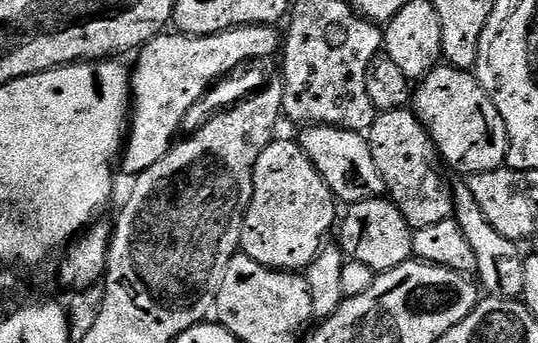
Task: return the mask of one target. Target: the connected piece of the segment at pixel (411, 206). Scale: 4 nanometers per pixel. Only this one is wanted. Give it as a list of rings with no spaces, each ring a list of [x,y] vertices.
[[[379,113],[367,132],[371,157],[375,157],[375,165],[381,174],[381,183],[386,187],[388,198],[403,213],[403,217],[413,228],[414,232],[425,233],[430,229],[437,229],[440,223],[450,222],[453,219],[453,188],[450,180],[445,180],[441,172],[443,160],[433,145],[433,139],[427,129],[413,113]]]

